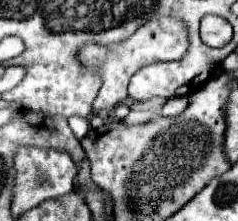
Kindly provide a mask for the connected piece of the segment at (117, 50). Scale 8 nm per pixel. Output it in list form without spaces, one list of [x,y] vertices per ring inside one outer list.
[[[154,17],[148,23],[144,23],[130,39],[112,45],[112,47],[100,47],[100,45],[86,45],[80,51],[80,59],[88,67],[98,67],[102,77],[102,89],[94,101],[94,111],[112,111],[118,103],[122,103],[128,97],[128,83],[130,77],[144,65],[144,63],[156,63],[156,61],[174,61],[180,59],[186,53],[188,45],[188,33],[178,19],[172,17]]]

